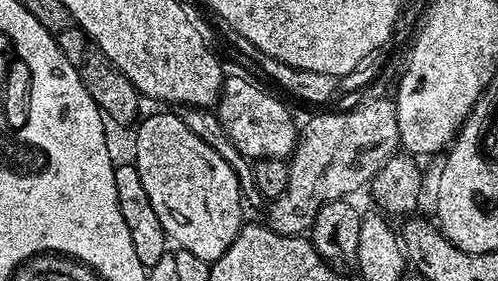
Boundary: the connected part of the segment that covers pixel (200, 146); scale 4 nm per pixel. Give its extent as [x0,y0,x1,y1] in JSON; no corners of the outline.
[134,113,246,263]

